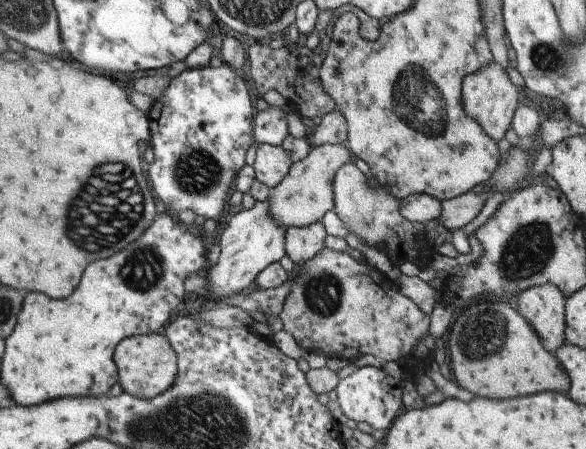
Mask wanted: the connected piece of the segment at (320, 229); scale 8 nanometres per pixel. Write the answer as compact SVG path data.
M318 221L306 227L287 228L287 255L295 267L317 257L325 249L327 229L323 221Z

